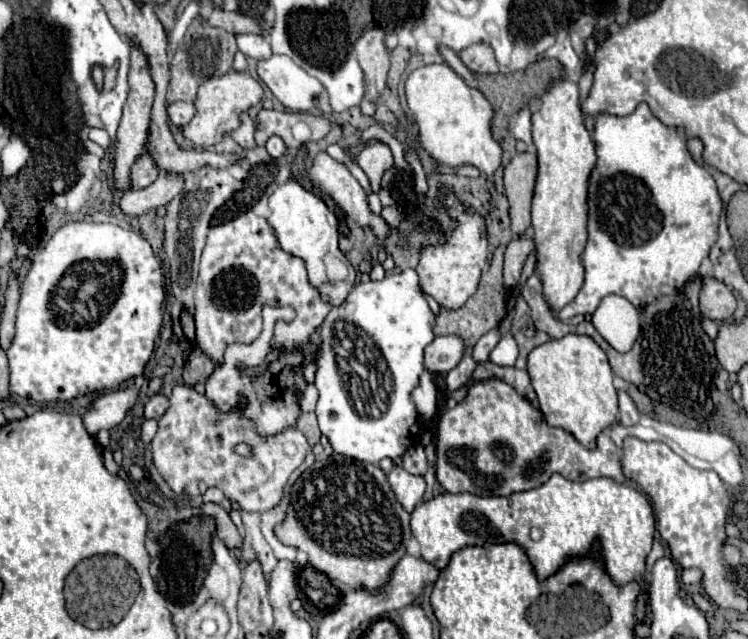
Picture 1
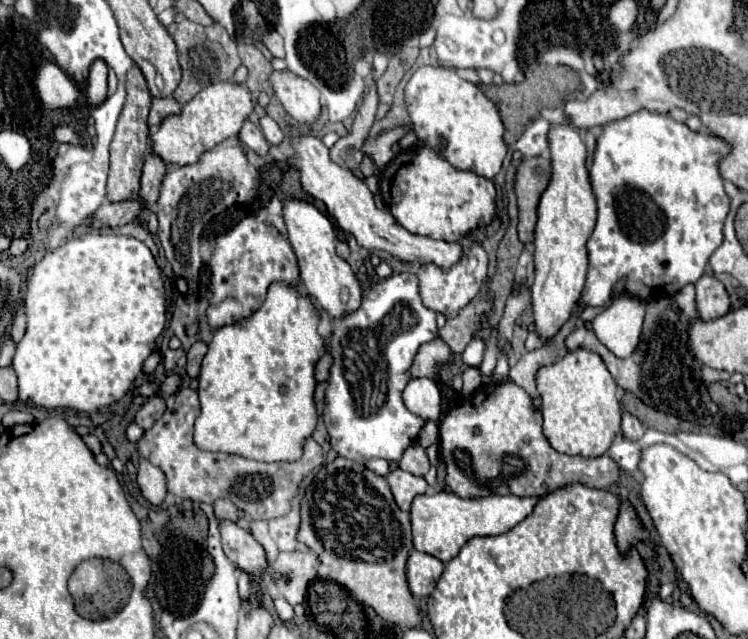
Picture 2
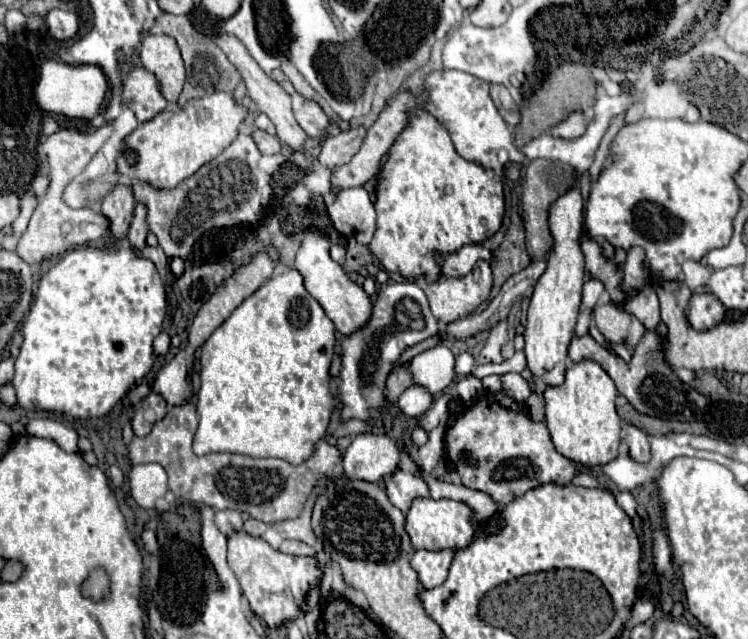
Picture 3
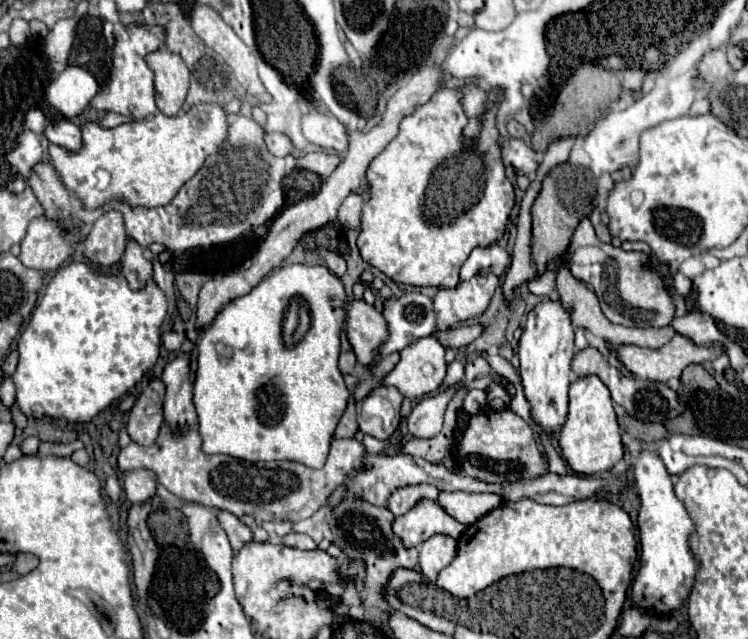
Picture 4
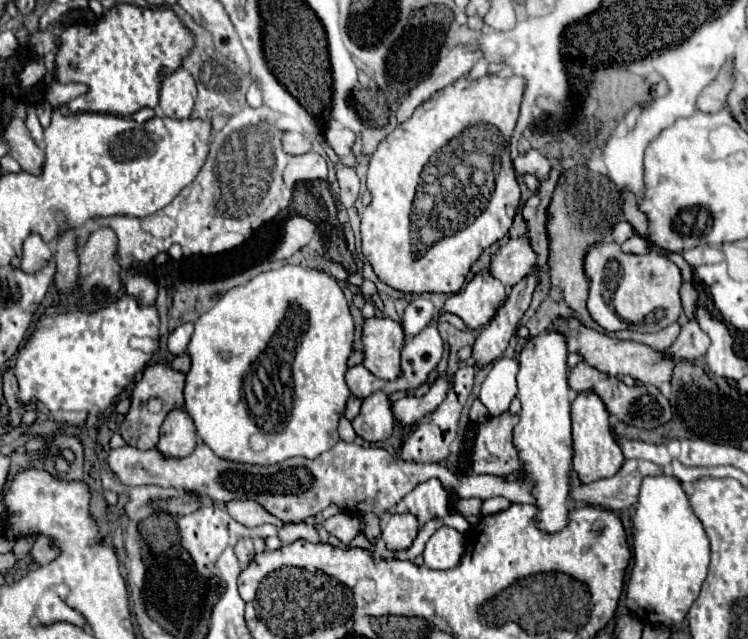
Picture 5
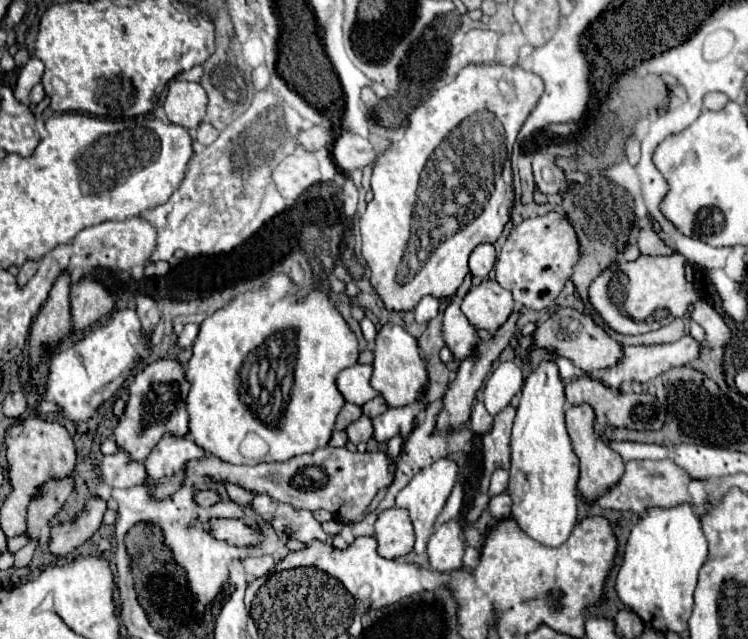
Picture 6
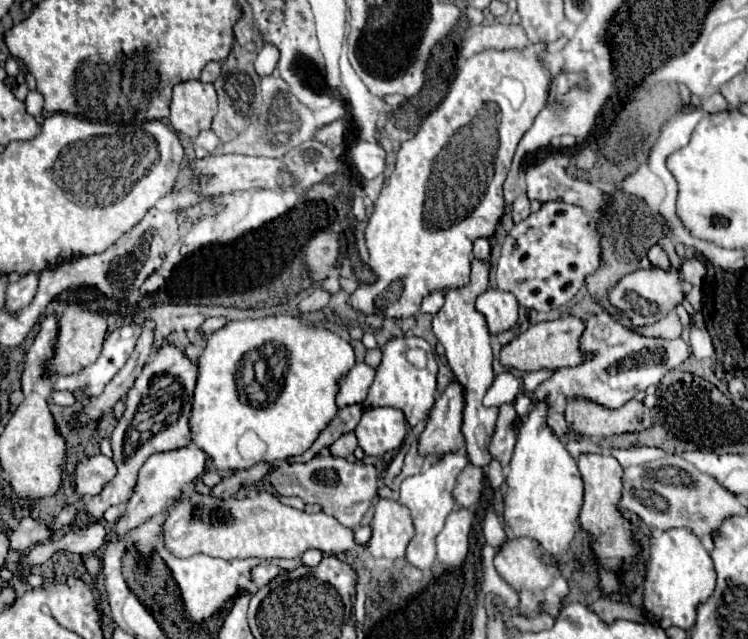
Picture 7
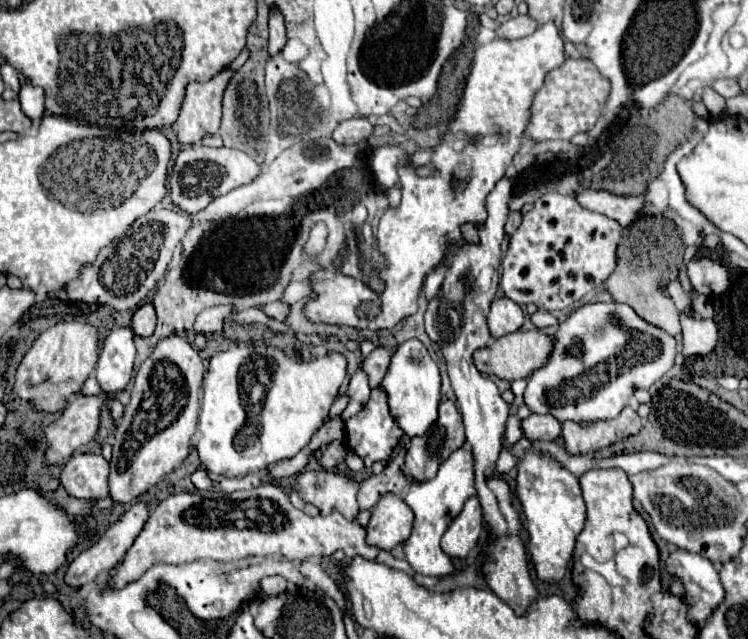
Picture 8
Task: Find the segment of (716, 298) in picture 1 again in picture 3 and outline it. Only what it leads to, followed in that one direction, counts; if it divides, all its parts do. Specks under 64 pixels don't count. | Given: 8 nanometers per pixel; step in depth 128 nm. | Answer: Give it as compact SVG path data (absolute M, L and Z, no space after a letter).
M694 294L690 298L690 312L688 312L688 322L692 328L714 328L716 324L722 322L724 318L724 306L712 296L712 294Z

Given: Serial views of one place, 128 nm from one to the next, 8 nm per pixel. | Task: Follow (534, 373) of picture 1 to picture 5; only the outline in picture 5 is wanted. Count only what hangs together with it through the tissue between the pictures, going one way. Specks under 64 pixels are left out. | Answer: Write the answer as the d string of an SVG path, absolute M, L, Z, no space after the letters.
M582 392L572 402L572 440L574 440L574 472L582 484L590 484L608 476L614 476L622 464L624 456L620 446L614 442L608 424L608 412L604 402L594 392Z

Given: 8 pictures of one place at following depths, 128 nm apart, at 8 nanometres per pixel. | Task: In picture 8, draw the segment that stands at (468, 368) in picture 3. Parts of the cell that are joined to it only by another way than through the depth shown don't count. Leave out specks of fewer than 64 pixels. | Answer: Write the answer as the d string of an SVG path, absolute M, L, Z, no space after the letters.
M380 386L372 388L368 404L346 422L346 446L348 446L348 450L352 450L356 456L360 456L364 460L366 468L370 468L374 462L388 460L390 454L394 452L394 448L398 446L402 434L404 434L402 428L392 420L390 412L388 412L386 396Z

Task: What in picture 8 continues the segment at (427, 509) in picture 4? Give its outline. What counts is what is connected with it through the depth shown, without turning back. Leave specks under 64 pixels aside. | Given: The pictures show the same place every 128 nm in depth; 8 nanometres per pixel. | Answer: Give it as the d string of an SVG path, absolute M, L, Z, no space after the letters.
M384 494L372 508L372 518L366 528L366 542L382 550L392 550L410 536L412 520L414 514L400 496Z

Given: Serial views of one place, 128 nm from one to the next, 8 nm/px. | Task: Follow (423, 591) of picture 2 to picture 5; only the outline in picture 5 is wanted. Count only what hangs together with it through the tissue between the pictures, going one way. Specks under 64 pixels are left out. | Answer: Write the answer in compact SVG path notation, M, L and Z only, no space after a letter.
M440 526L426 542L422 556L428 568L454 568L456 564L460 564L460 556L464 556L464 536L450 526Z

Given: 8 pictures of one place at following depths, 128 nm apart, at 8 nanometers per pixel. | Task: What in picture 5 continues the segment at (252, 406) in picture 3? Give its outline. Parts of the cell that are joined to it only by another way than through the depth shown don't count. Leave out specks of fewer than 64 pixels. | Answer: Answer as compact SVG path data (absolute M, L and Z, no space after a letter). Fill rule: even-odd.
M286 264L278 270L270 270L270 272L262 272L262 276L258 274L254 280L250 280L246 286L238 286L228 290L214 308L210 308L206 314L202 314L198 318L198 322L194 324L194 334L190 338L188 344L188 354L192 358L192 366L186 374L186 386L184 386L184 404L186 404L186 412L192 416L194 426L196 426L196 434L202 438L204 444L208 444L212 448L212 452L224 460L232 460L232 462L246 462L246 464L271 466L284 462L288 458L294 456L304 456L304 458L316 458L322 452L326 452L328 448L332 448L332 444L336 444L338 438L338 420L344 412L346 400L350 396L350 390L344 382L344 374L348 370L348 358L352 354L354 346L354 320L350 316L344 292L340 288L340 284L330 278L326 272L320 270L306 270L302 266L292 266ZM288 312L288 322L296 318L296 322L290 322L288 332L282 330L284 326L284 318Z

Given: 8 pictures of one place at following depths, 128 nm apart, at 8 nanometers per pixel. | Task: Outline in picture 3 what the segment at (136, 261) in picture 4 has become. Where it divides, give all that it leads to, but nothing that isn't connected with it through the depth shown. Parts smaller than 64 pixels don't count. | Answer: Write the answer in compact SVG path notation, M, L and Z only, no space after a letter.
M138 204L134 210L134 220L128 230L128 246L134 252L142 252L146 246L146 206Z

